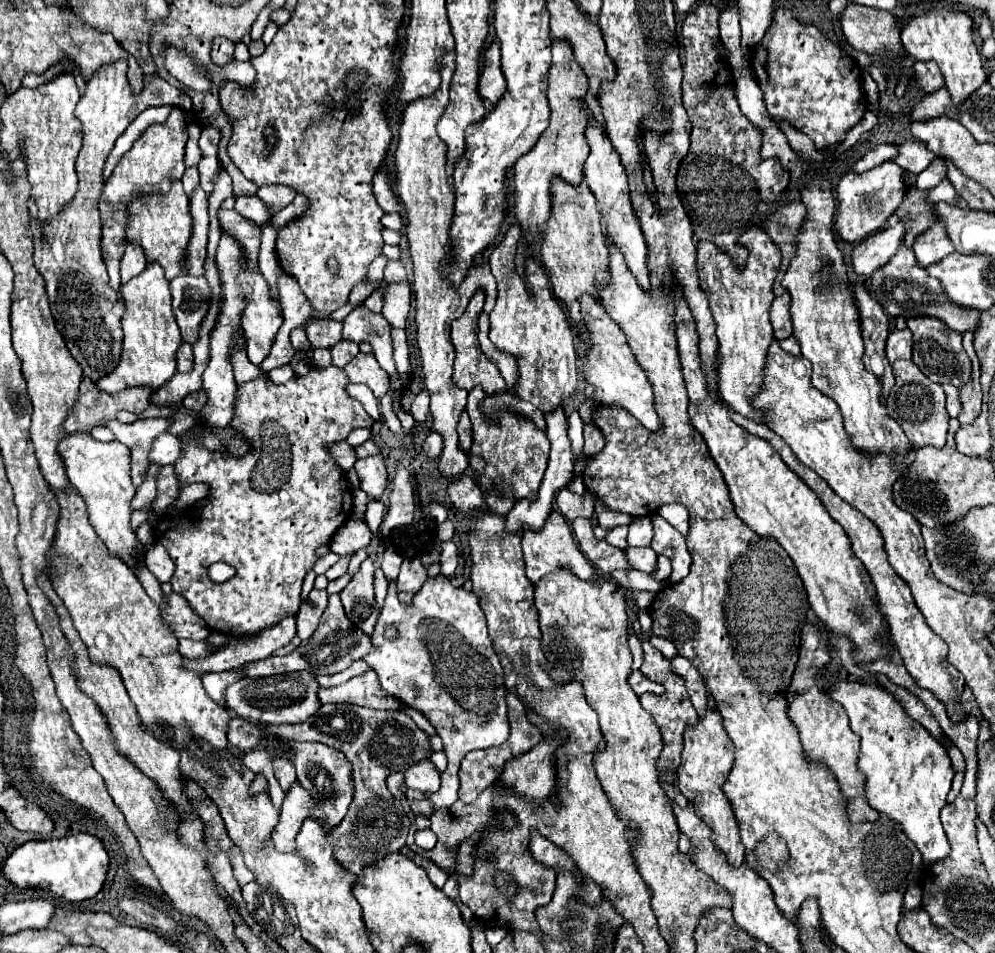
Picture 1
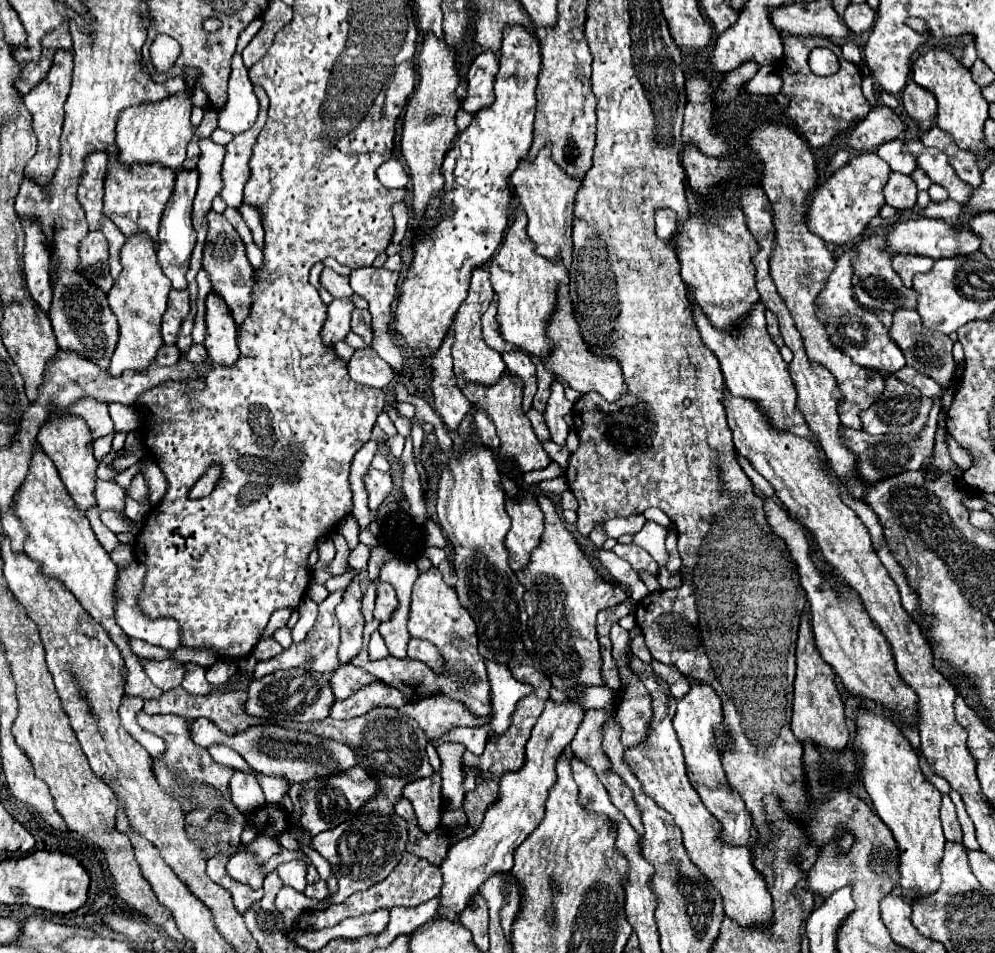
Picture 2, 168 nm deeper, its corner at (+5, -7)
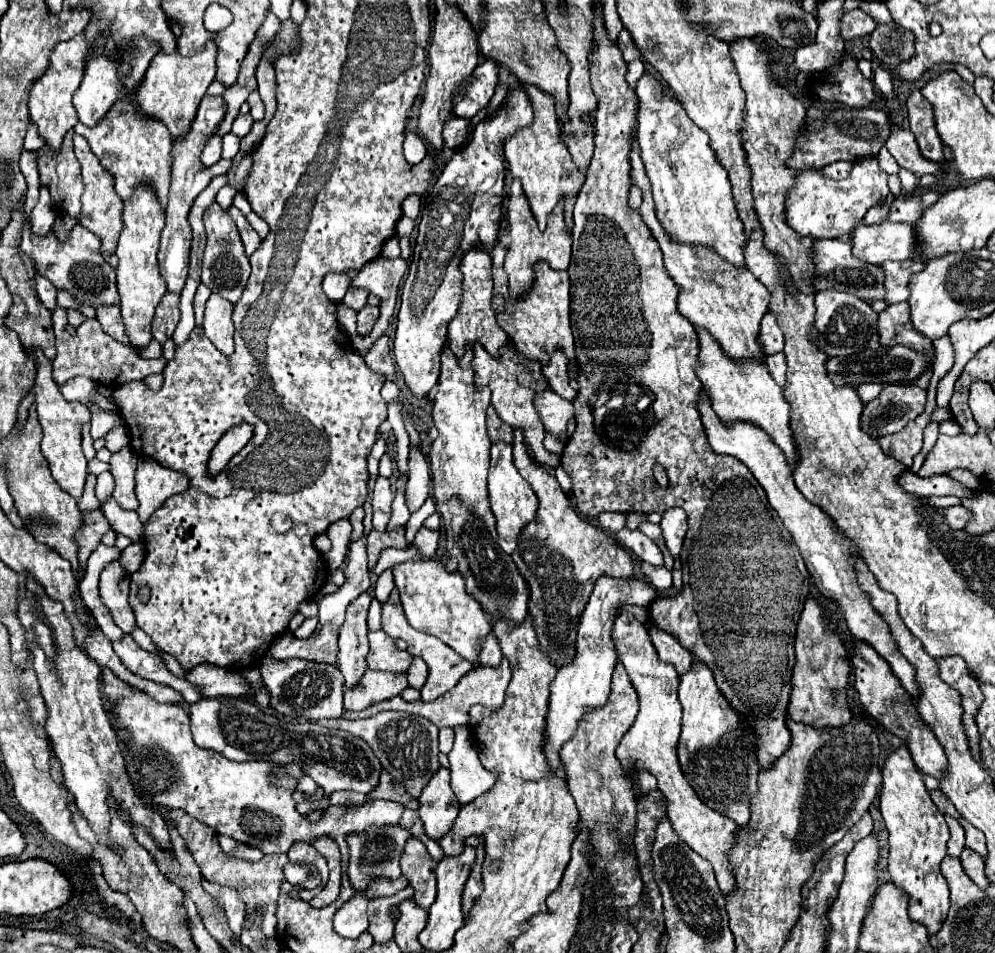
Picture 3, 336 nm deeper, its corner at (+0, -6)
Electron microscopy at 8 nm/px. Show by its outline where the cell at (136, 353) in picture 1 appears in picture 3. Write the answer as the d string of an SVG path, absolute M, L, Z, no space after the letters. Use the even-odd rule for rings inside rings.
M137 187L133 199L125 203L123 209L123 231L117 245L117 293L119 293L119 307L121 315L127 327L127 335L133 349L143 349L151 343L151 323L157 309L157 303L161 303L163 295L167 293L165 279L161 279L159 267L157 267L157 249L159 249L159 237L165 225L165 213L155 197L155 193L147 187Z

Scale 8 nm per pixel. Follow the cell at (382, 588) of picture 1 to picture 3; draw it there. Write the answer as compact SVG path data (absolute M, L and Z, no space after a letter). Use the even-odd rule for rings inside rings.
M375 597L369 607L369 629L381 629L381 603Z

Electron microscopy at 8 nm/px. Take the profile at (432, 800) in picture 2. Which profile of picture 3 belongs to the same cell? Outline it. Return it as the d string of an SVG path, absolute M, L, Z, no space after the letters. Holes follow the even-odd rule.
M439 767L419 797L419 815L425 825L425 833L431 839L441 839L459 815L459 807L461 805L449 787L449 771Z

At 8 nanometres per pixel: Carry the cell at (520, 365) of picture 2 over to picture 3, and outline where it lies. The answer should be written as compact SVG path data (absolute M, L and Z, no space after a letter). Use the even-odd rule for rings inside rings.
M553 391L537 393L535 403L537 403L537 413L541 415L545 429L559 439L567 437L565 427L567 427L567 421L573 417L573 403L561 399Z

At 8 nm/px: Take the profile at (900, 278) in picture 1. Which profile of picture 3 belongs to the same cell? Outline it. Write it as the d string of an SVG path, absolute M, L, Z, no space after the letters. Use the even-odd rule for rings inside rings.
M817 239L813 245L813 257L817 267L817 291L821 289L839 289L847 291L851 295L857 295L863 301L875 301L885 299L885 273L881 271L881 265L863 263L861 259L853 259L853 245L851 241L841 239Z

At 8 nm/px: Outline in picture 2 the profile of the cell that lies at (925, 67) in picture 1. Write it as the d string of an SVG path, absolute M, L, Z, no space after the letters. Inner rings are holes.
M908 82L902 92L902 102L918 126L918 136L928 132L932 128L932 118L936 116L936 98L930 92L924 92L918 84Z

